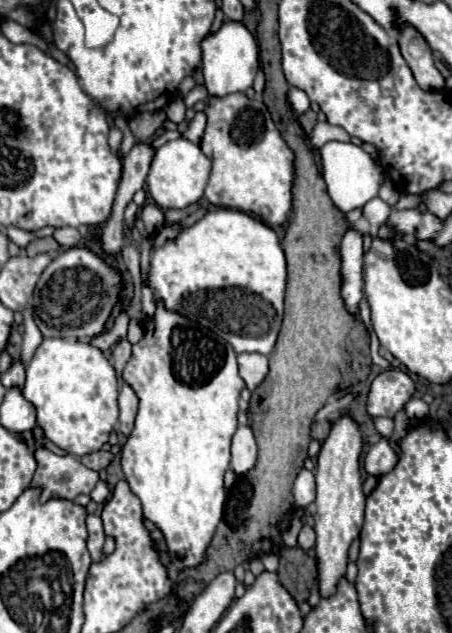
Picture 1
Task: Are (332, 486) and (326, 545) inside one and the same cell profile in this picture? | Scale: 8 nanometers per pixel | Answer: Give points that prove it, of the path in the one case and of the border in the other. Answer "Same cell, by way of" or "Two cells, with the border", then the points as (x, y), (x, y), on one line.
Same cell, by way of (326, 527)

